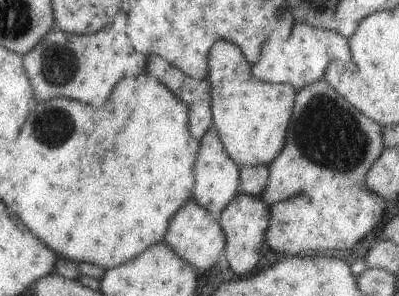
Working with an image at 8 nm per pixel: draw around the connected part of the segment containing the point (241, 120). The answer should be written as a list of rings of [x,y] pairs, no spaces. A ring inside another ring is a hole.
[[[217,40],[209,50],[212,128],[217,131],[227,154],[240,166],[267,165],[284,147],[293,112],[295,90],[290,84],[265,84],[251,76],[241,50],[231,42]]]

